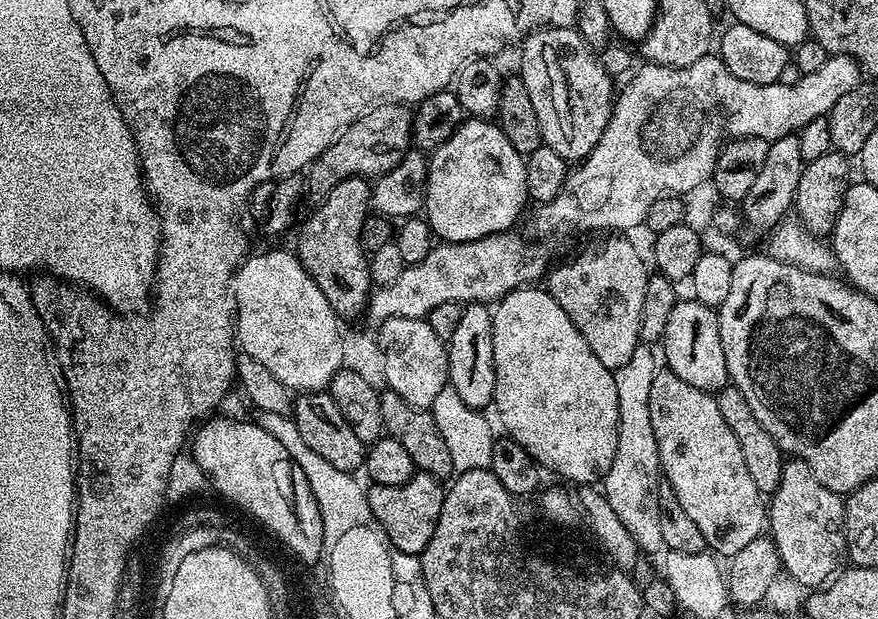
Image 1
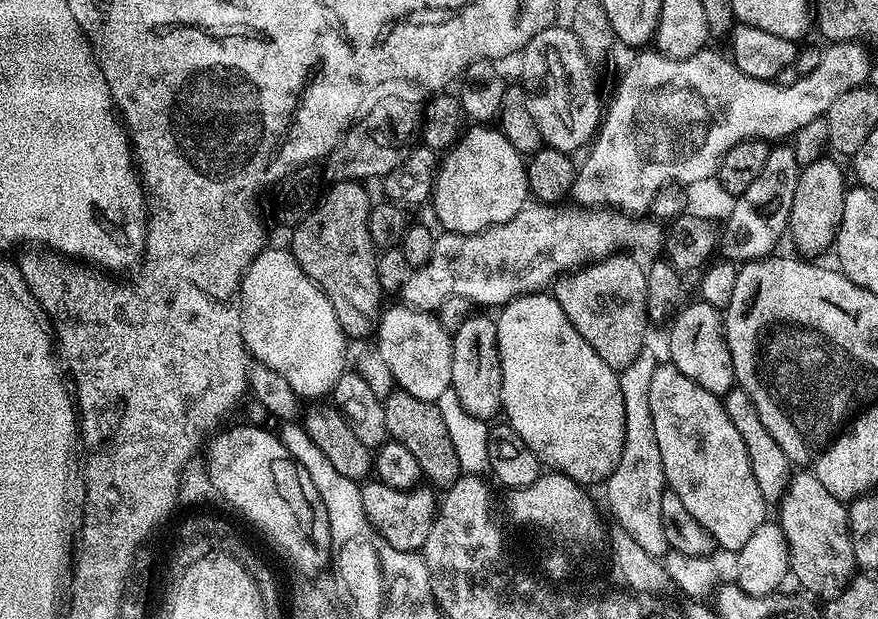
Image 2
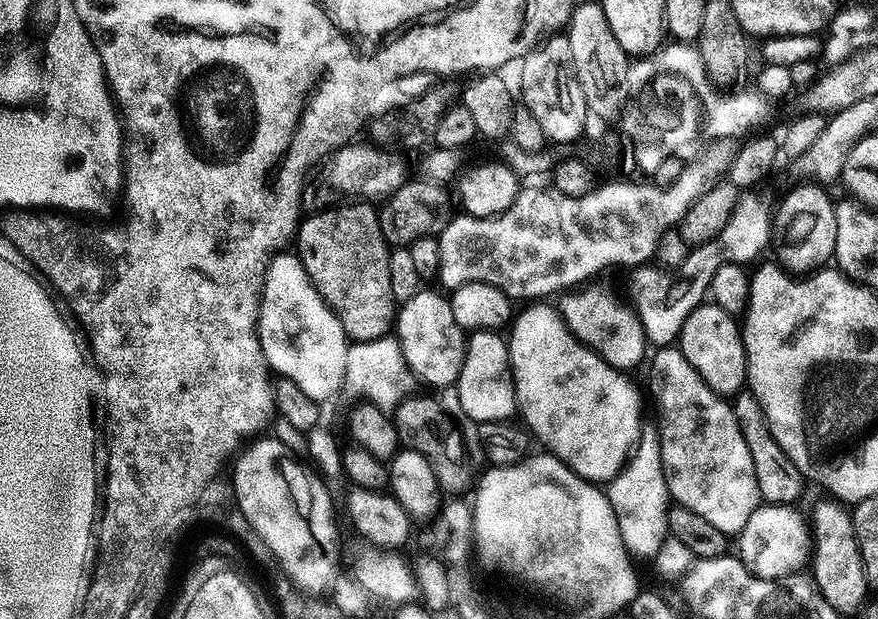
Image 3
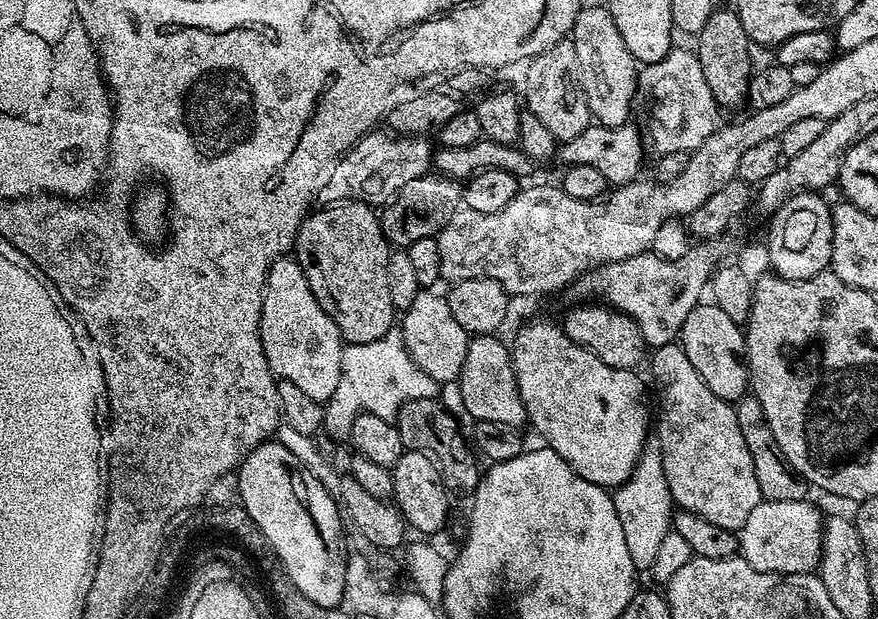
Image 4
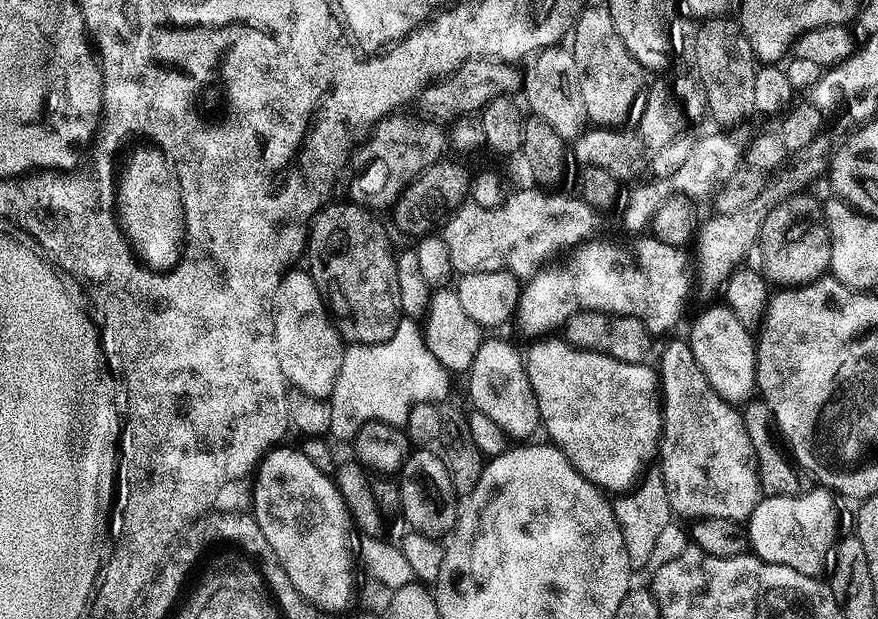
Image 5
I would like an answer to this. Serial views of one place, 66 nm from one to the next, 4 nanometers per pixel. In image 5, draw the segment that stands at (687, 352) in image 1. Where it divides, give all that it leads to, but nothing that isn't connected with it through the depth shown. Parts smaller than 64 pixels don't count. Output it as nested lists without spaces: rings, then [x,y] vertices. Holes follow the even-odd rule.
[[[727,306],[708,308],[696,316],[692,329],[686,333],[690,350],[694,350],[694,362],[698,362],[698,370],[706,374],[706,382],[724,401],[733,406],[743,406],[757,395],[756,390],[756,340],[753,333],[734,316]]]

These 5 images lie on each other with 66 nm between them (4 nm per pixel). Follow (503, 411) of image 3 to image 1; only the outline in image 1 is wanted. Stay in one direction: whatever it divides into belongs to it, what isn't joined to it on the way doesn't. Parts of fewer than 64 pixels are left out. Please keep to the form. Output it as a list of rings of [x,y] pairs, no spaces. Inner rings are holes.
[[[472,302],[460,313],[460,321],[452,339],[447,341],[448,384],[458,392],[462,402],[468,407],[484,410],[493,403],[492,395],[496,389],[494,370],[494,346],[492,345],[493,309],[484,302]]]

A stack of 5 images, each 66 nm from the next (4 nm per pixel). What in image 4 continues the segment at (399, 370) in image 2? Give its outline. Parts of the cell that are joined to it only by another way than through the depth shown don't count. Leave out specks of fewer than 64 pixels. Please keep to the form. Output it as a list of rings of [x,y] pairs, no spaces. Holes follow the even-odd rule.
[[[420,290],[418,292],[412,304],[403,313],[402,331],[413,359],[424,371],[439,382],[455,381],[460,371],[464,369],[470,333],[460,323],[460,319],[453,312],[452,305],[447,299],[443,295],[435,296],[432,292],[435,291]]]

